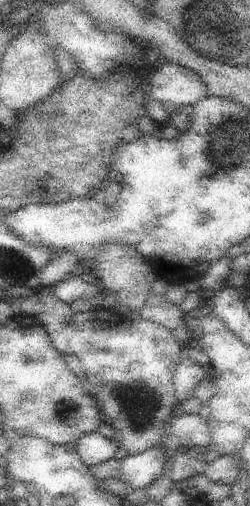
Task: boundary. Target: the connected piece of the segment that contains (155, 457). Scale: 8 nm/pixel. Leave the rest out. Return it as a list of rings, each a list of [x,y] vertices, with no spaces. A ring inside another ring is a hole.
[[[163,447],[152,448],[135,456],[120,455],[120,471],[116,478],[128,483],[134,490],[147,488],[164,475],[166,459]]]

